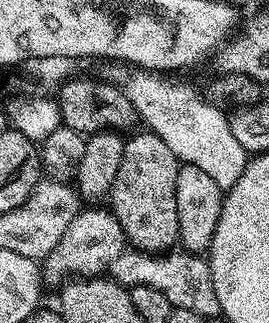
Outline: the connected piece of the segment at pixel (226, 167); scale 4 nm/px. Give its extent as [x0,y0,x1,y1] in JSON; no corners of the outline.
[121,69,249,189]

